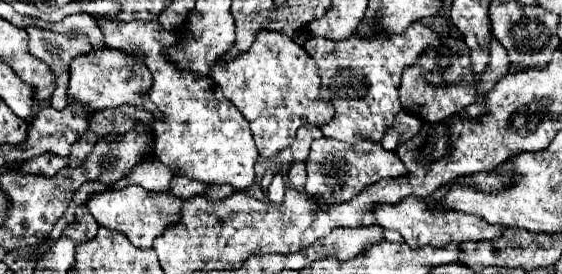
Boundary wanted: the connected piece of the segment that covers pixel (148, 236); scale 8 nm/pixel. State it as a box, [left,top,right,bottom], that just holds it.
[87,185,182,249]

